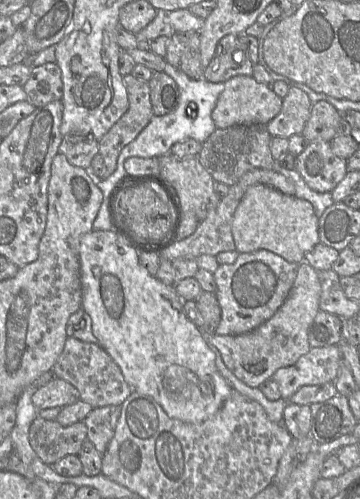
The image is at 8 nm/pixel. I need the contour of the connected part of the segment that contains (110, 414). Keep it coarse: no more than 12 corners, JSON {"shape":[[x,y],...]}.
{"shape":[[121,406],[93,408],[83,420],[101,454],[114,436]]}

